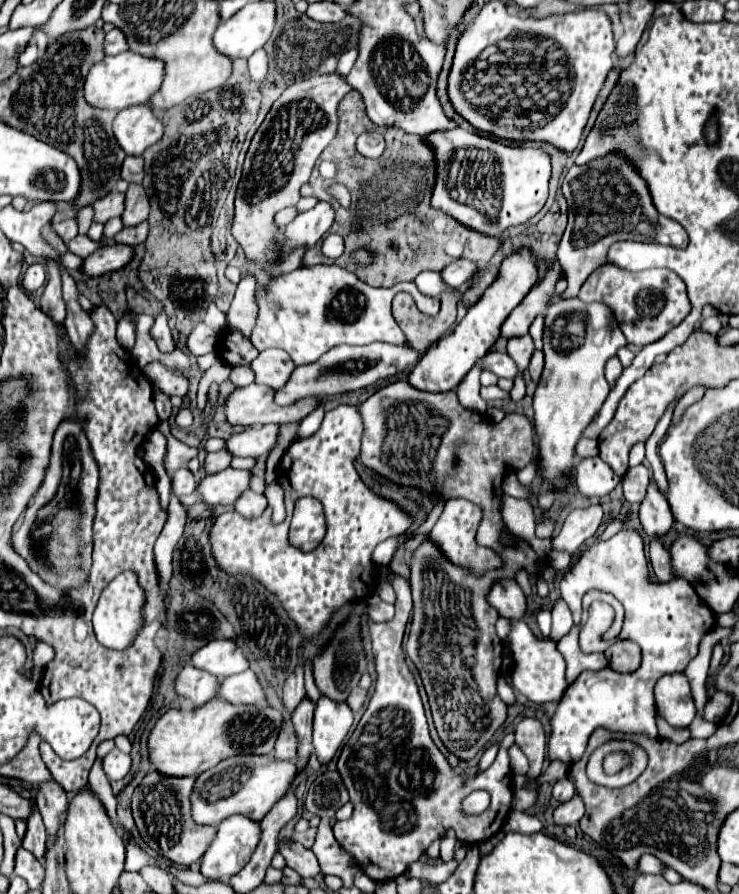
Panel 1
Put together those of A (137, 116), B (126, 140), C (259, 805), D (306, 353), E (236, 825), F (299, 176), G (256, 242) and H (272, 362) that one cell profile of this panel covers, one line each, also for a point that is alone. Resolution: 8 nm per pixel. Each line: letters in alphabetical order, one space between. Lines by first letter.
A B
C
D
E
F G
H

